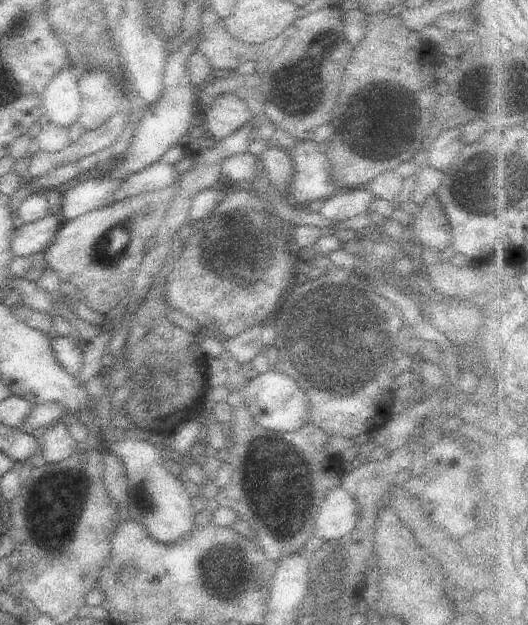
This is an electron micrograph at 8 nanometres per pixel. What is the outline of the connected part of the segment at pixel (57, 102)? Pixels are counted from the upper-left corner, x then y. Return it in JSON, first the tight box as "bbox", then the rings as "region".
{"bbox":[42,68,82,131],"region":[[[64,68],[56,78],[48,84],[42,96],[44,114],[50,122],[68,130],[77,131],[76,120],[82,106],[78,82],[70,68]]]}

